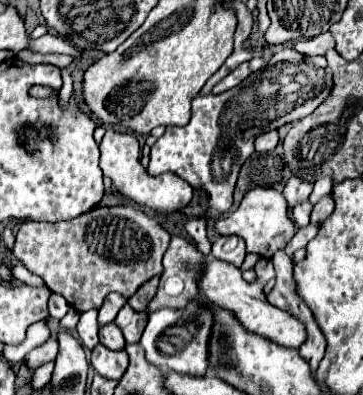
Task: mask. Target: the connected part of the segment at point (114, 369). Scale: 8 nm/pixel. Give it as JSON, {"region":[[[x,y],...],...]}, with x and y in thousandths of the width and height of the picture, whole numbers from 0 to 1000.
{"region":[[[267,873],[251,894],[251,924],[278,954],[333,959],[355,924],[355,904],[344,889],[306,889],[289,873]]]}

